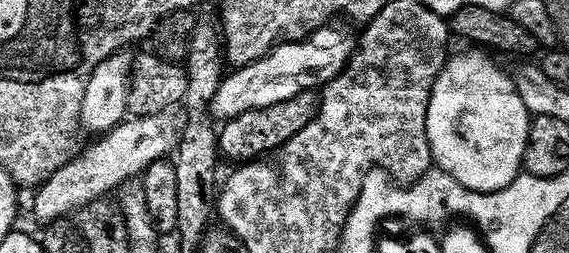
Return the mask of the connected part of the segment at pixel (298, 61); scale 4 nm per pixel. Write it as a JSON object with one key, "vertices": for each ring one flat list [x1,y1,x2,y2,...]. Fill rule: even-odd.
{"vertices":[[323,26,310,33,305,40,287,40,273,50,254,60,227,71,219,82,218,92,210,100,209,113,215,121,231,120,244,110,272,106,284,102,301,92,309,92,327,84,336,74,340,74,350,61,356,47,355,37,350,37,346,28]]}

